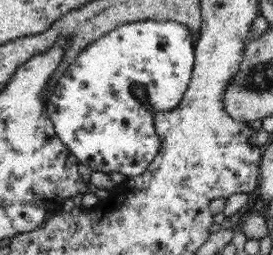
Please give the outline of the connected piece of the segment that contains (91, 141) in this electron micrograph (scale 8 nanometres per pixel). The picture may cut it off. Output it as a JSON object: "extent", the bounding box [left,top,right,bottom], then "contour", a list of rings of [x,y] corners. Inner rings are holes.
{"extent":[45,20,196,179],"contour":[[[142,20],[115,27],[75,56],[74,62],[59,76],[45,105],[54,132],[76,161],[93,172],[122,173],[126,179],[138,177],[148,170],[160,150],[154,118],[160,112],[174,110],[183,99],[192,76],[196,36],[196,32],[179,22]],[[132,85],[142,85],[146,89],[144,102],[133,95]]]}

